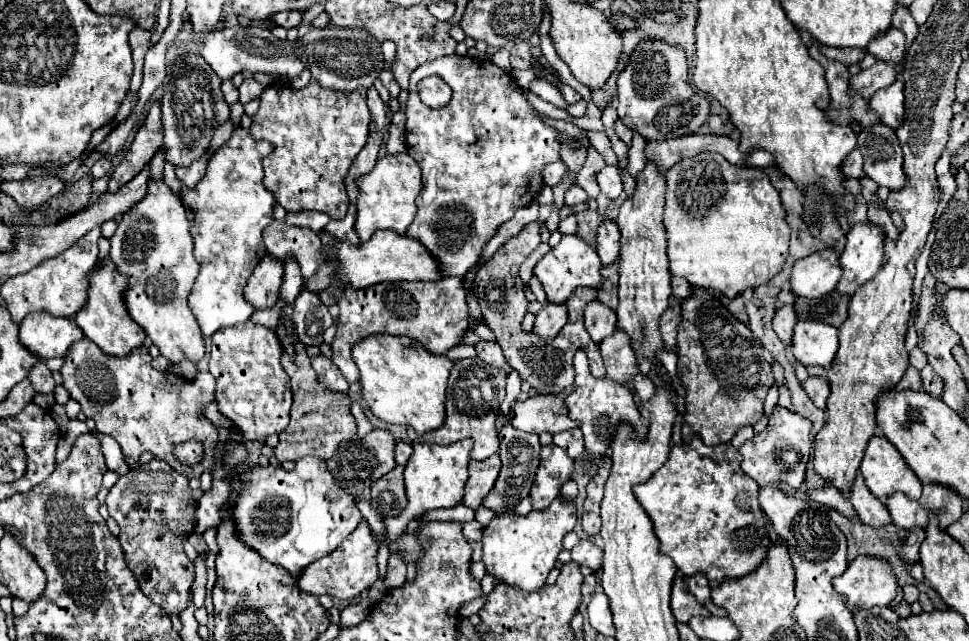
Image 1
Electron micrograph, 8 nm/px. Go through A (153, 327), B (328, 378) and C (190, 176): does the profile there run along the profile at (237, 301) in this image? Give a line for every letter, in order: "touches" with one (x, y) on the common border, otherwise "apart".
A: touches (198, 272)
B: apart
C: touches (200, 178)

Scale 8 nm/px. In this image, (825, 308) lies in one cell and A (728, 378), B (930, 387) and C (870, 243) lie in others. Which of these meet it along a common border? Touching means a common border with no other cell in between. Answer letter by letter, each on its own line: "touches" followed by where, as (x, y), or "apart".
A: apart
B: apart
C: touches (841, 294)

